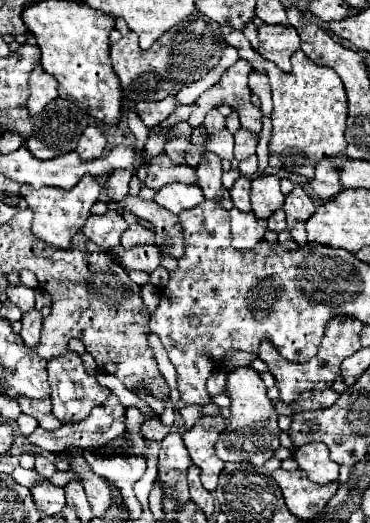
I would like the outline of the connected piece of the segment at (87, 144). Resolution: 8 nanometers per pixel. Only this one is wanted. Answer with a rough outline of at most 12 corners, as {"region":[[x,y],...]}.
{"region":[[86,128],[76,152],[82,160],[100,158],[106,138],[98,128]]}

